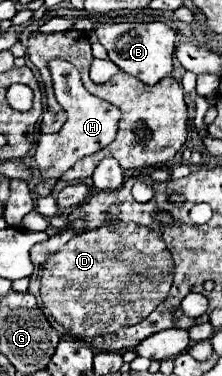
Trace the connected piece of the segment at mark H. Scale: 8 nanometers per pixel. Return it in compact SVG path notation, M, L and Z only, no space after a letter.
M59 58L49 60L49 70L51 70L55 98L63 106L67 120L65 120L65 124L59 132L39 136L35 160L37 160L37 166L39 166L41 178L59 180L61 174L67 172L79 158L95 154L115 140L121 112L119 112L117 106L109 104L107 100L101 100L101 98L89 94L87 88L83 86L81 78L79 78L79 70L71 62L59 60Z

